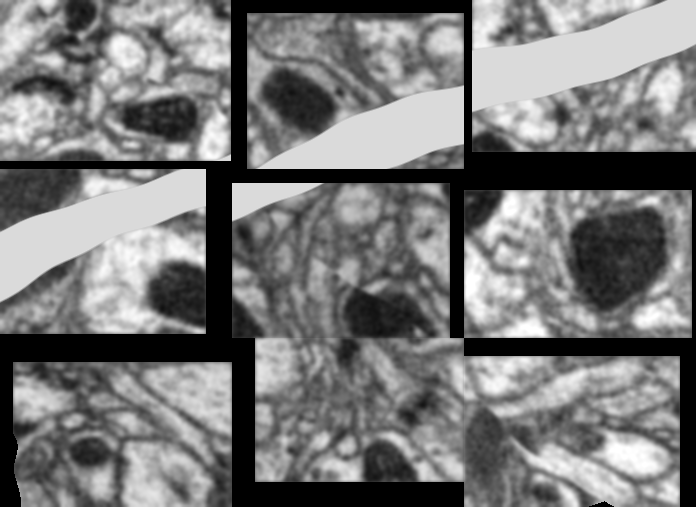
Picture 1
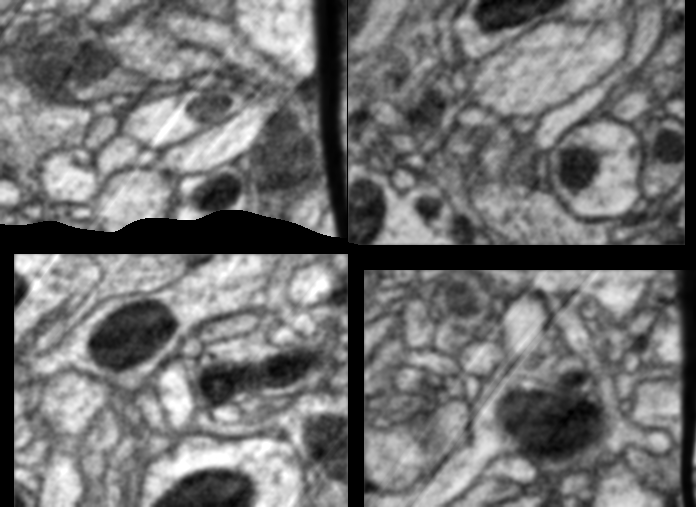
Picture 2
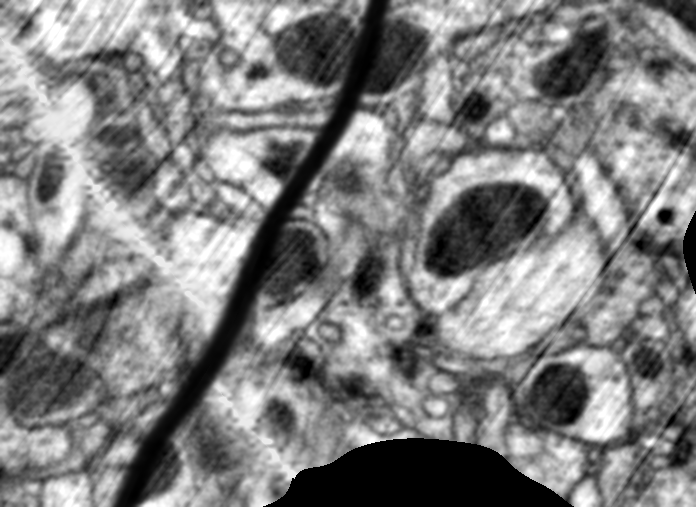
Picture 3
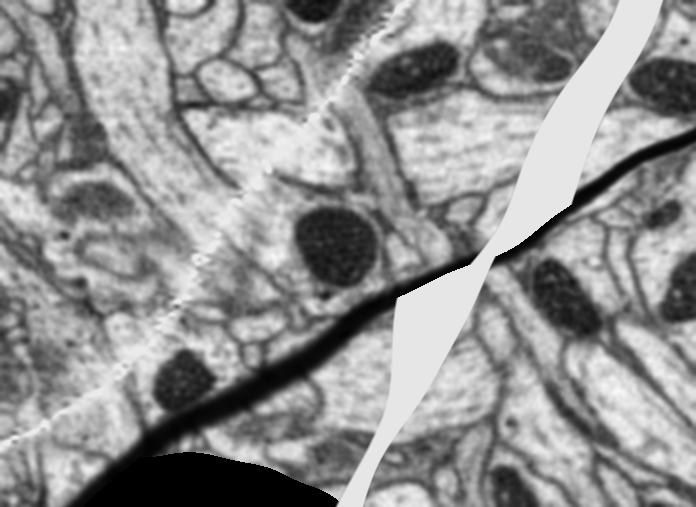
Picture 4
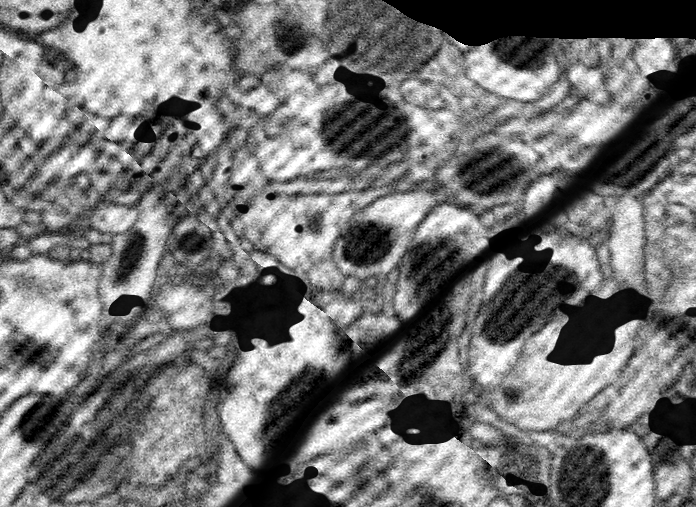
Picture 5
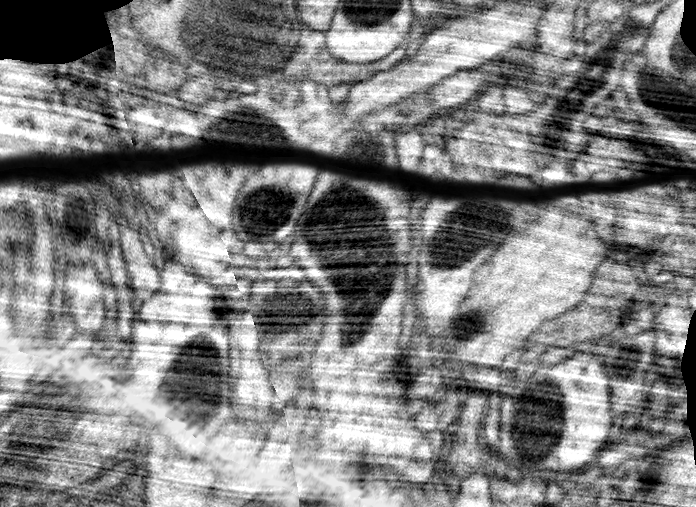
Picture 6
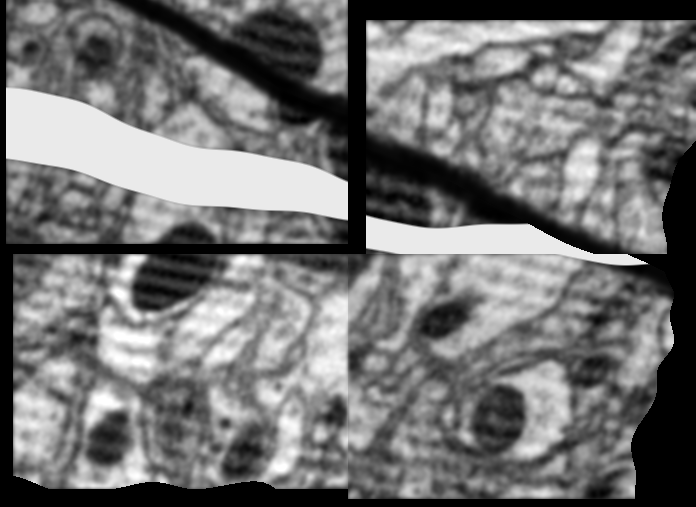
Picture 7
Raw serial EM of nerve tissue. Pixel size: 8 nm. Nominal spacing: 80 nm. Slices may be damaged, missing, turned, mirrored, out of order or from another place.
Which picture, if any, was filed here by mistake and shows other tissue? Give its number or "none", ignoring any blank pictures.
4

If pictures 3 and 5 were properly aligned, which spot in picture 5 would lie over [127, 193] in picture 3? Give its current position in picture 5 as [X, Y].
[212, 293]

